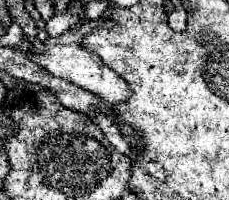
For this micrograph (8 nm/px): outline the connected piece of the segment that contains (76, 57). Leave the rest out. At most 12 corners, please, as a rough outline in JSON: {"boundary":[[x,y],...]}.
{"boundary":[[105,19],[77,33],[49,37],[45,53],[29,59],[49,75],[117,103],[129,87],[81,39]]}

